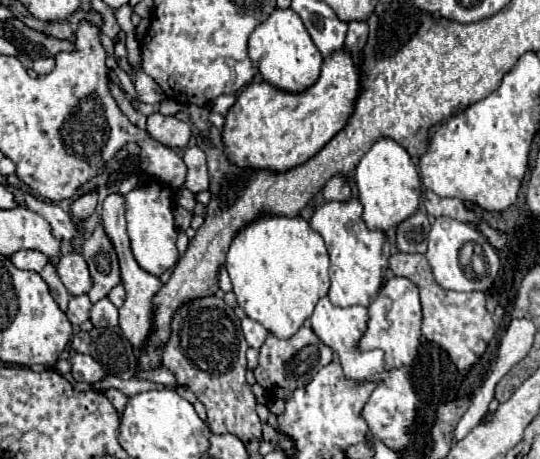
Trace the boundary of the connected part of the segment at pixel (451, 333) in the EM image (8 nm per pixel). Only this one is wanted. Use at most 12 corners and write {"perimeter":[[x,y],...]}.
{"perimeter":[[424,254],[390,256],[420,290],[422,336],[458,370],[490,342],[484,292],[450,292]]}

